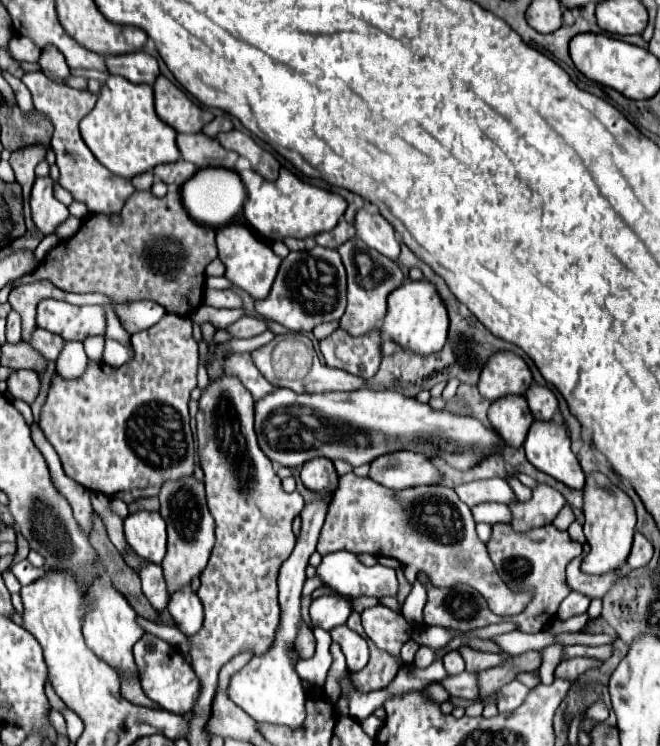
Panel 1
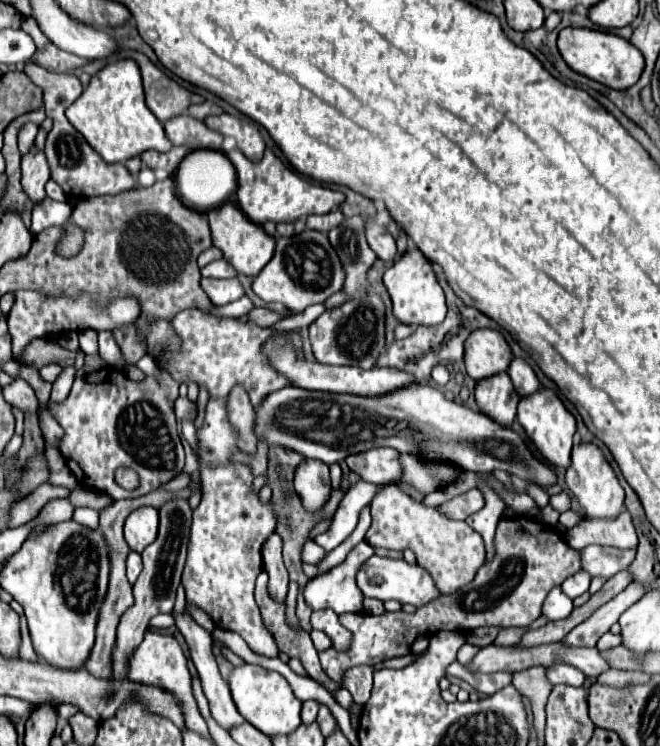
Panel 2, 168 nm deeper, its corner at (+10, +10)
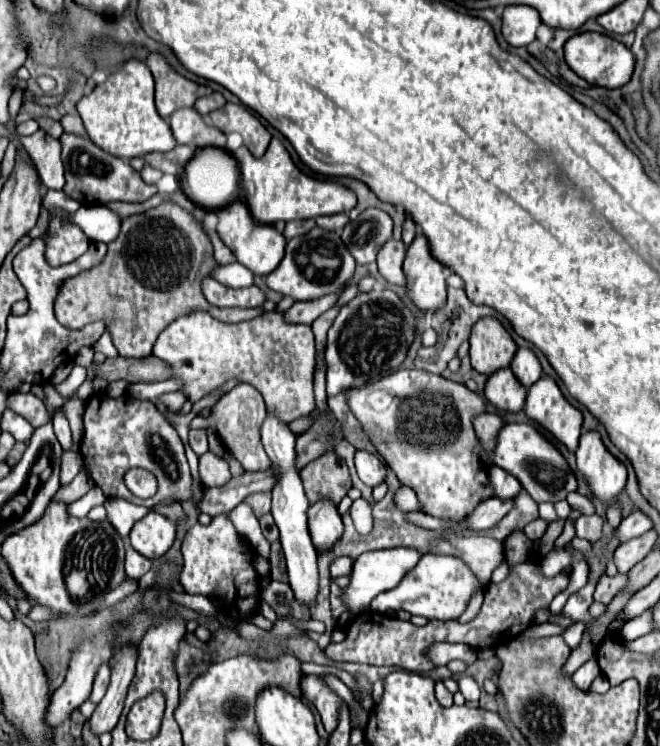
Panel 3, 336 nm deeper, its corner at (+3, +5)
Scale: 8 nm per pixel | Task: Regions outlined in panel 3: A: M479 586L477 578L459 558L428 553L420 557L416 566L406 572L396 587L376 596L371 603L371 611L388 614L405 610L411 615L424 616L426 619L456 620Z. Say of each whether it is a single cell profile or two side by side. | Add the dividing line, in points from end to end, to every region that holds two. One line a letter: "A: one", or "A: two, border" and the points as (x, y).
A: one

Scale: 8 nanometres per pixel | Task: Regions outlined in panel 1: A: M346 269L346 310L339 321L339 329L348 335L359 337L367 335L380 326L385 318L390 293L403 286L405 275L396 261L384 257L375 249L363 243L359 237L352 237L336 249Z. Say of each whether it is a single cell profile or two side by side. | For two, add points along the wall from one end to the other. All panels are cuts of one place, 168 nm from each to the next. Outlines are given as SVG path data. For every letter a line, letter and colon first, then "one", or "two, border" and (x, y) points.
A: one

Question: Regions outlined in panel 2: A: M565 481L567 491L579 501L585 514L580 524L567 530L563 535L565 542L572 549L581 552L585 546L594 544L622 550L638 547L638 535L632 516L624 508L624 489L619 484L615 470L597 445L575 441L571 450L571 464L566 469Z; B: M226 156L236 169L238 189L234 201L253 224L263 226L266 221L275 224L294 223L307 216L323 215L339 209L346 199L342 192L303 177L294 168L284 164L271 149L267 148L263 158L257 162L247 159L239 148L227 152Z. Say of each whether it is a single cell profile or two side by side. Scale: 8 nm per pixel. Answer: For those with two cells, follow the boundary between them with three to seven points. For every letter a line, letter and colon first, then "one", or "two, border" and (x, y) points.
A: two, border (624, 509), (609, 519), (590, 519), (585, 517)
B: one

